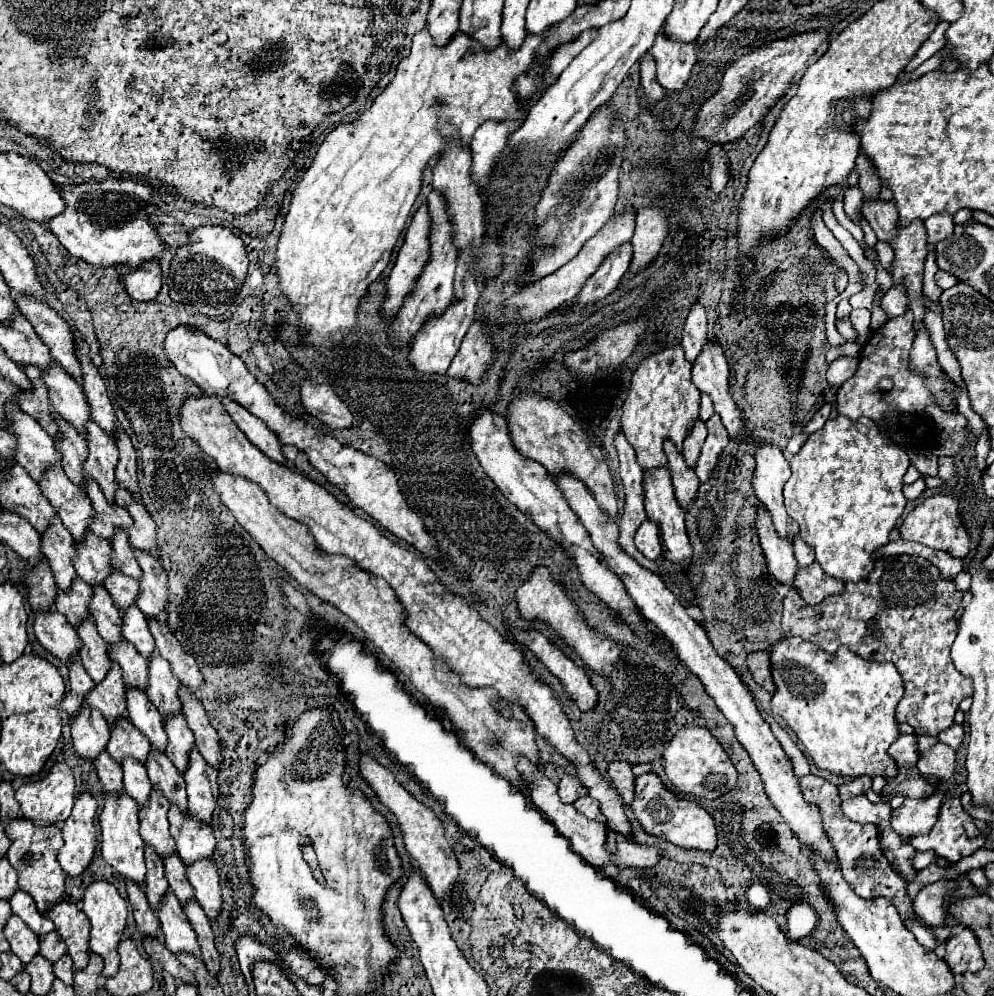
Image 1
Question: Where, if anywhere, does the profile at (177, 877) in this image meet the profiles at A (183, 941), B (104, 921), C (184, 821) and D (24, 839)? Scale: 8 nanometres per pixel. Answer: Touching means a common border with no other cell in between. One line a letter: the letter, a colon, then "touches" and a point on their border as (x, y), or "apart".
A: touches (176, 896)
B: apart
C: touches (180, 858)
D: apart

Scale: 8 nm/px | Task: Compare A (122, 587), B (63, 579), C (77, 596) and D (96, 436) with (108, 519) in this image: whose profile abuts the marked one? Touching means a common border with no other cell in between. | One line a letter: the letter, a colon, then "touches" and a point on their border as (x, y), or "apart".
A: apart
B: apart
C: apart
D: touches (100, 488)

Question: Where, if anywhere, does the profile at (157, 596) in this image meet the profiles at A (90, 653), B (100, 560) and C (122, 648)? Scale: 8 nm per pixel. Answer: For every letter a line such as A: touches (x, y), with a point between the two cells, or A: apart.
A: apart
B: apart
C: apart

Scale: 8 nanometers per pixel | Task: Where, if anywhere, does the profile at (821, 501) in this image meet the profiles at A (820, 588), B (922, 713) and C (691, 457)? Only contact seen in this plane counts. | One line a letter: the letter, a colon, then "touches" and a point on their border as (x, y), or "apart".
A: touches (828, 573)
B: touches (863, 576)
C: apart

